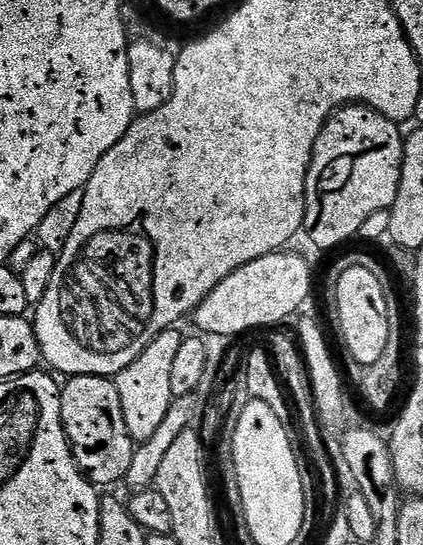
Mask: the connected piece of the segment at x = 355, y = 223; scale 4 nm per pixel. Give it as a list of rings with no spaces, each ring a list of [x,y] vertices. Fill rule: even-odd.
[[[362,104],[335,111],[317,136],[307,173],[307,211],[303,230],[322,252],[358,235],[375,214],[390,211],[397,200],[405,134],[400,123]]]

